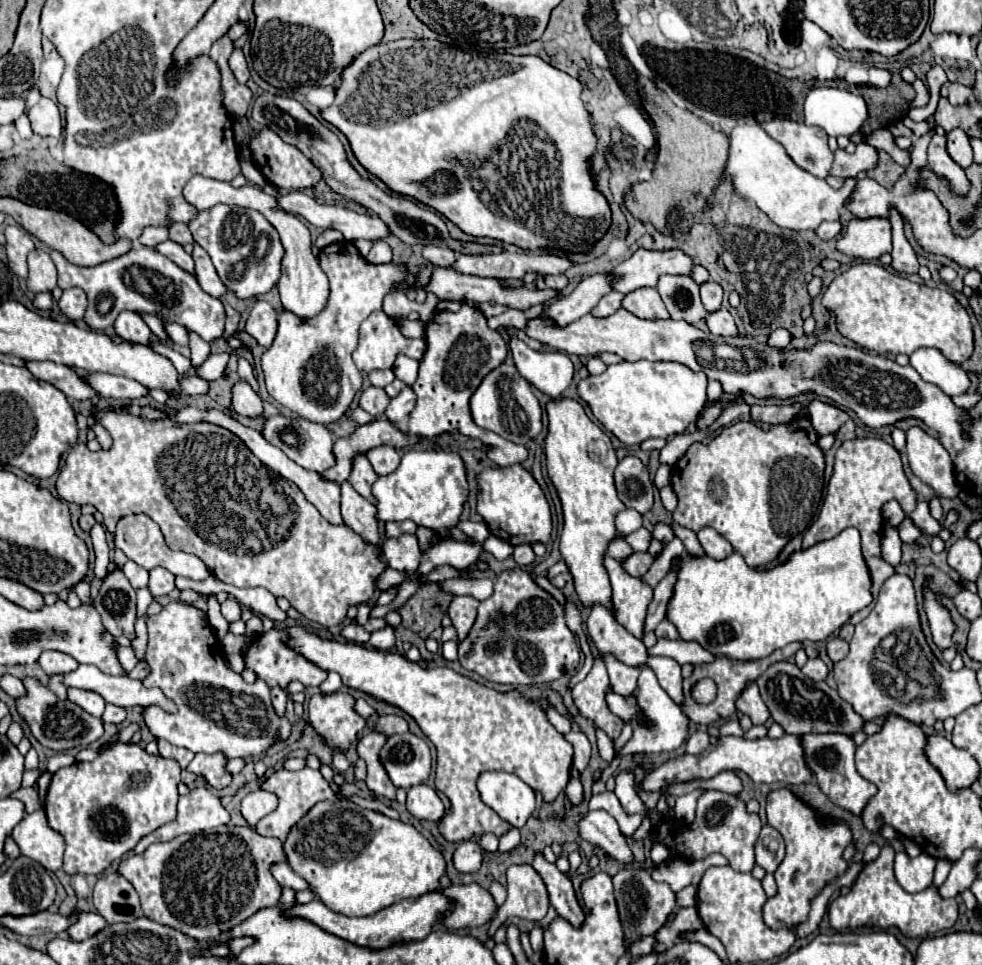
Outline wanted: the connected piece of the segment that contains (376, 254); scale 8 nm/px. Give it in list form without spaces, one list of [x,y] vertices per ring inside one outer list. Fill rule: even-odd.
[[[375,241],[371,251],[365,255],[365,261],[369,261],[371,265],[381,265],[381,263],[389,263],[393,257],[391,247],[385,241]]]

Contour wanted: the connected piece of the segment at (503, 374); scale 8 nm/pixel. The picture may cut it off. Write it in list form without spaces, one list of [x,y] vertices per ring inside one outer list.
[[[501,363],[481,381],[479,389],[471,397],[471,413],[473,413],[473,421],[479,427],[489,429],[501,435],[503,439],[519,445],[525,445],[527,441],[535,439],[543,429],[541,405],[533,395],[531,385],[519,375],[517,367],[511,363]]]

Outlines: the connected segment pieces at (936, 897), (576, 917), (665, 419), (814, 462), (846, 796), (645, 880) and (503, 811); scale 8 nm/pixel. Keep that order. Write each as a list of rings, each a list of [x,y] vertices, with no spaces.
[[[891,845],[881,847],[881,855],[865,863],[857,881],[853,883],[849,895],[837,897],[829,905],[829,919],[835,931],[871,927],[887,929],[897,927],[905,937],[925,937],[943,929],[951,929],[959,917],[959,905],[955,899],[943,899],[937,887],[929,887],[921,893],[907,893],[893,875],[895,849]]]
[[[537,855],[531,865],[547,885],[551,907],[557,911],[559,917],[563,917],[565,921],[569,921],[573,927],[579,929],[585,921],[585,913],[575,897],[571,879],[565,873],[561,873],[553,863],[547,863],[543,855]]]
[[[621,361],[609,365],[607,371],[597,377],[589,375],[577,383],[577,393],[591,407],[593,415],[603,423],[607,431],[611,431],[627,447],[639,445],[645,439],[653,439],[653,437],[673,437],[685,433],[685,429],[697,419],[703,405],[707,403],[705,389],[707,389],[705,373],[693,373],[693,369],[689,369],[687,365],[673,363],[673,361],[655,361],[655,363]]]
[[[799,417],[787,425],[769,427],[767,431],[751,421],[739,421],[725,427],[707,445],[693,443],[673,465],[671,485],[679,499],[673,519],[695,533],[703,527],[715,529],[743,555],[749,567],[757,569],[777,559],[789,539],[803,533],[815,519],[823,495],[823,469],[823,451],[817,447],[817,433],[807,417]]]
[[[821,733],[821,735],[803,735],[803,749],[805,749],[805,761],[809,769],[813,771],[819,789],[841,809],[861,817],[865,805],[869,799],[877,793],[877,787],[863,779],[855,769],[855,745],[849,735],[843,733]]]
[[[627,867],[619,871],[613,877],[613,889],[615,889],[615,901],[619,909],[619,919],[621,927],[625,933],[625,945],[631,945],[633,941],[657,933],[667,917],[675,911],[677,907],[677,895],[667,883],[657,883],[651,879],[649,871],[637,869],[637,867]]]
[[[481,773],[477,789],[483,803],[517,829],[521,829],[535,811],[535,791],[513,773]]]

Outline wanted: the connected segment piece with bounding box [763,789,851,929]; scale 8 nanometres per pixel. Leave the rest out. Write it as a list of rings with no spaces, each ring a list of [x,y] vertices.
[[[789,789],[771,791],[767,799],[767,823],[775,827],[787,845],[787,855],[775,871],[777,895],[763,907],[763,919],[771,929],[793,927],[807,919],[809,901],[827,885],[827,881],[839,877],[847,869],[847,861],[841,857],[843,849],[851,843],[851,831],[845,823],[821,823],[815,811],[797,799]]]

